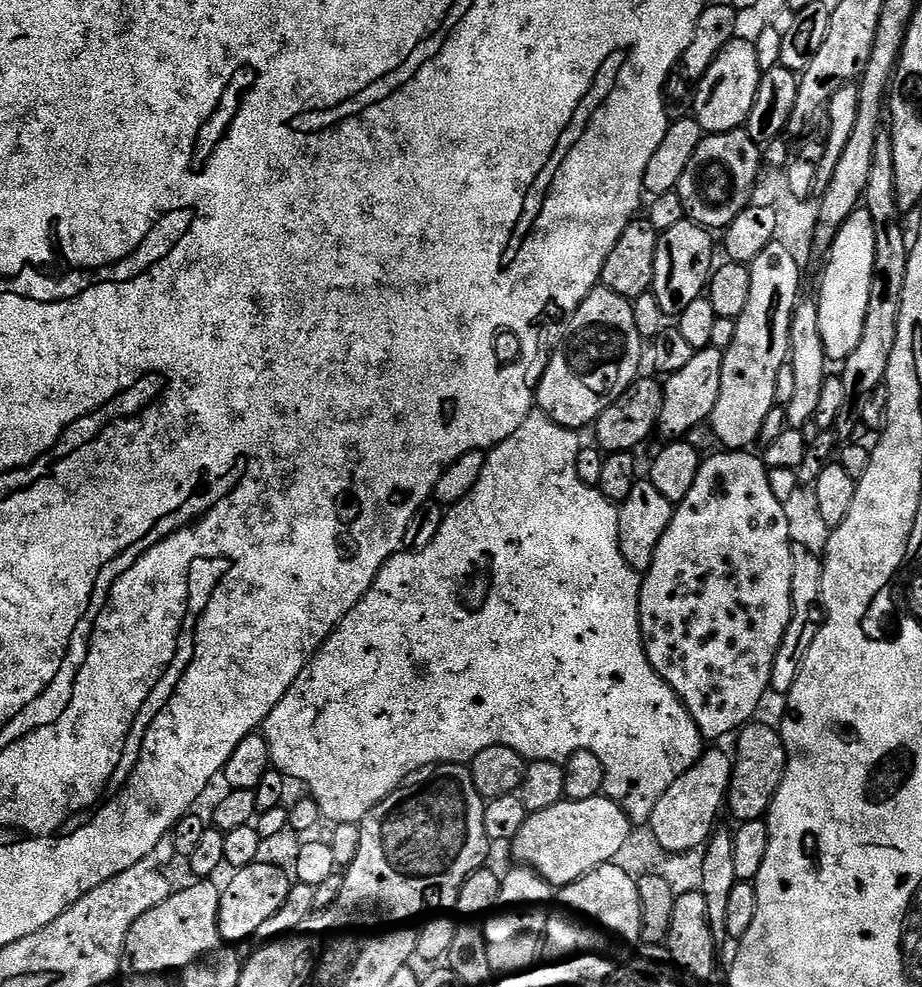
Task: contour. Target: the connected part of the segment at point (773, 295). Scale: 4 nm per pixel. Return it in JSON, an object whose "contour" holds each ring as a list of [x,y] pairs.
{"contour":[[[777,242],[766,246],[748,269],[750,274],[750,302],[736,319],[734,342],[723,349],[722,386],[718,402],[710,417],[712,435],[721,440],[728,450],[748,450],[760,439],[762,422],[766,414],[777,407],[776,383],[778,370],[789,363],[791,320],[800,295],[802,267],[794,260],[790,250]]]}

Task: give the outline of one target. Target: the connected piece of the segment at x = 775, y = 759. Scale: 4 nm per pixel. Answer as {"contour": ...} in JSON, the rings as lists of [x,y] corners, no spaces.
{"contour":[[[749,722],[740,729],[734,751],[732,777],[726,797],[727,811],[737,816],[737,821],[758,820],[768,815],[774,794],[784,777],[784,767],[788,765],[788,752],[779,731],[768,724]]]}

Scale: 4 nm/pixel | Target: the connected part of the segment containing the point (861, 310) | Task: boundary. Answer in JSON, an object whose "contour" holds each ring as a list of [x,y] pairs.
{"contour":[[[857,208],[838,230],[832,248],[826,253],[828,265],[824,268],[824,277],[820,280],[820,298],[815,301],[818,310],[818,330],[821,331],[822,346],[829,361],[843,362],[854,354],[858,341],[862,339],[862,325],[866,322],[866,305],[870,302],[870,278],[874,274],[874,222],[868,209]]]}

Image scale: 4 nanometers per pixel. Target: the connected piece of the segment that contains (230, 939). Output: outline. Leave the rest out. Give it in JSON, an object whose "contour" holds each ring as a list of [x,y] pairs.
{"contour":[[[257,862],[245,868],[233,871],[232,881],[223,885],[220,894],[220,909],[218,910],[218,926],[220,936],[229,945],[239,945],[239,940],[252,940],[258,926],[266,922],[286,902],[288,891],[292,888],[293,881],[280,868],[272,864]]]}

